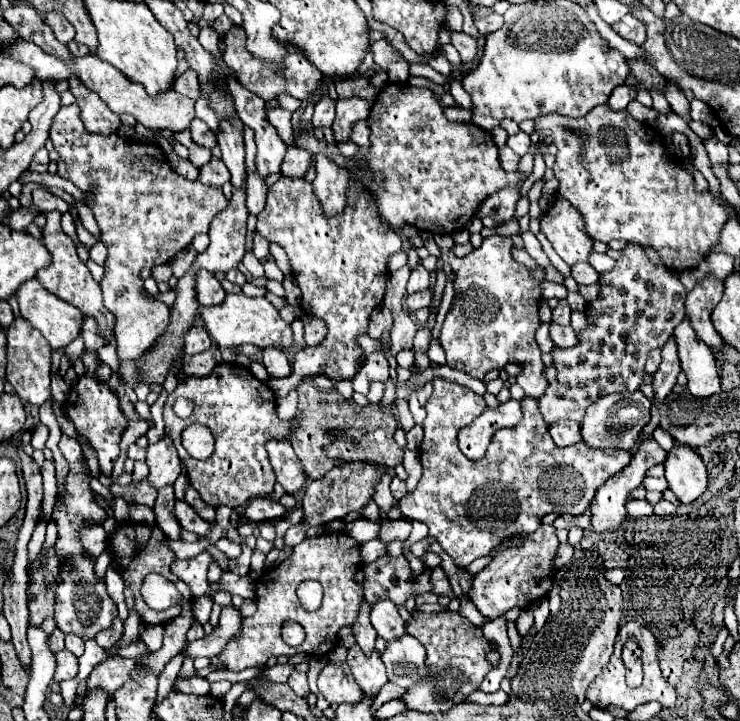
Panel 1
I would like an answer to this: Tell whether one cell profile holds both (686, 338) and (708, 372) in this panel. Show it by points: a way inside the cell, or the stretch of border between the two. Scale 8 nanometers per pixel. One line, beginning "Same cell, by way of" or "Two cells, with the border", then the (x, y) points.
Same cell, by way of (697, 355)

